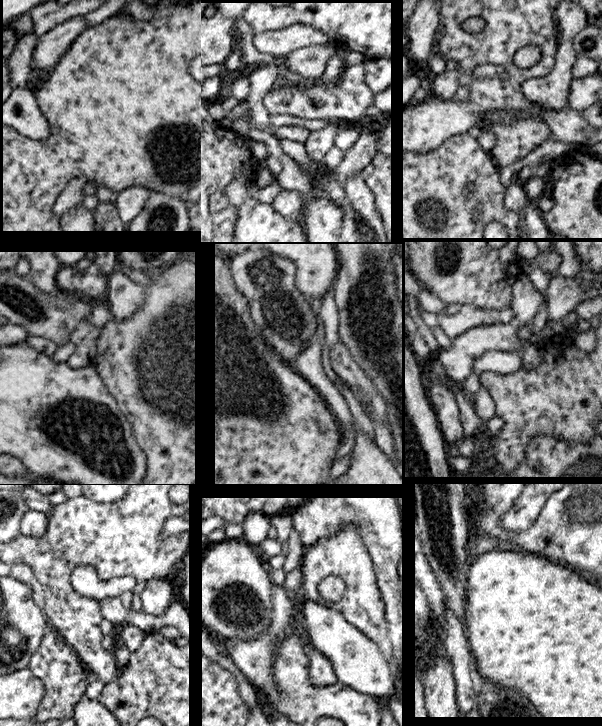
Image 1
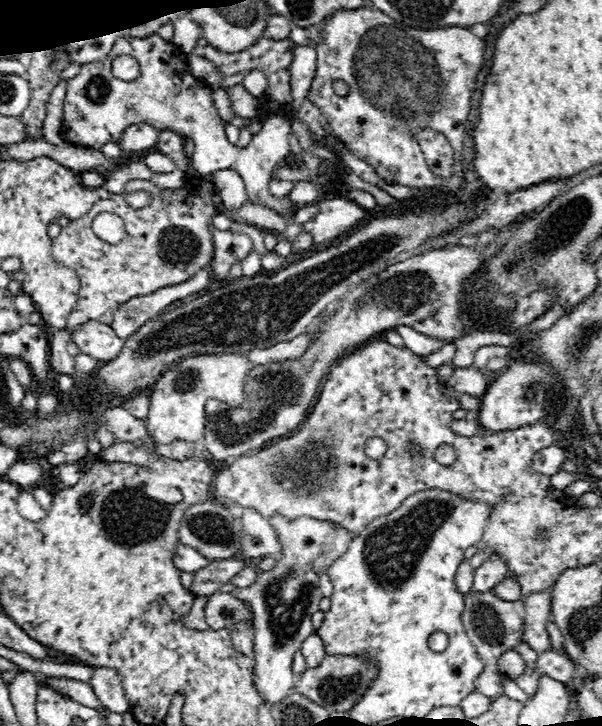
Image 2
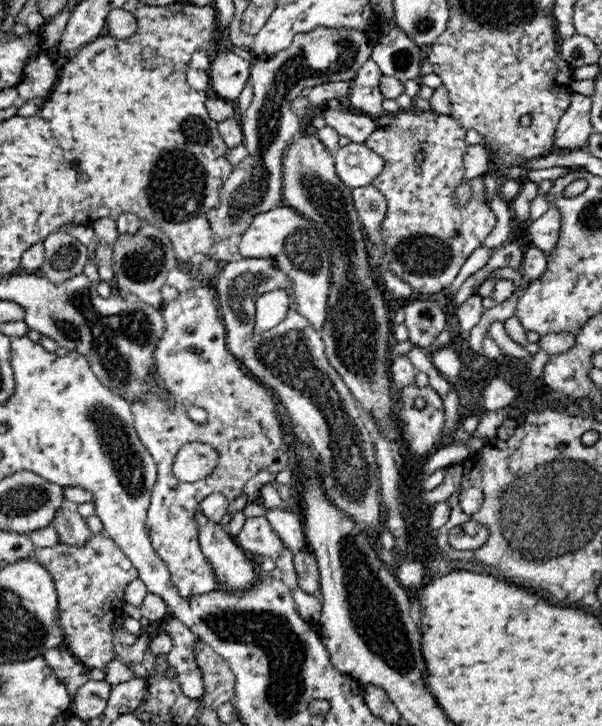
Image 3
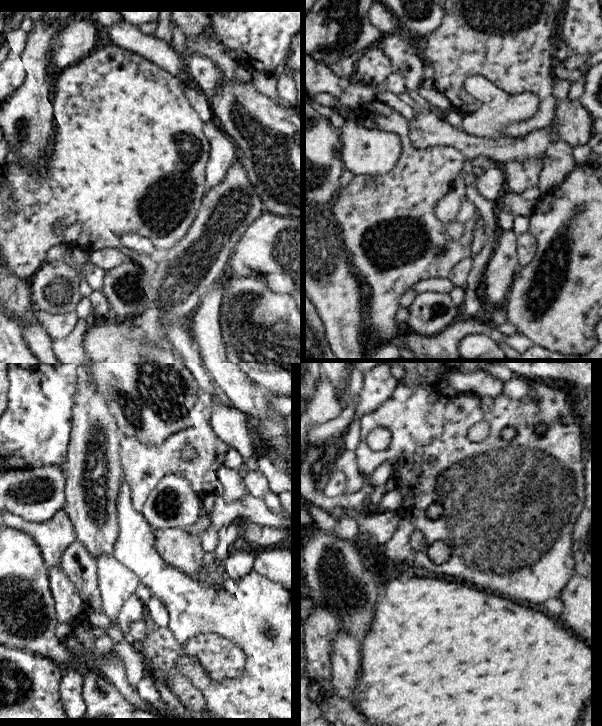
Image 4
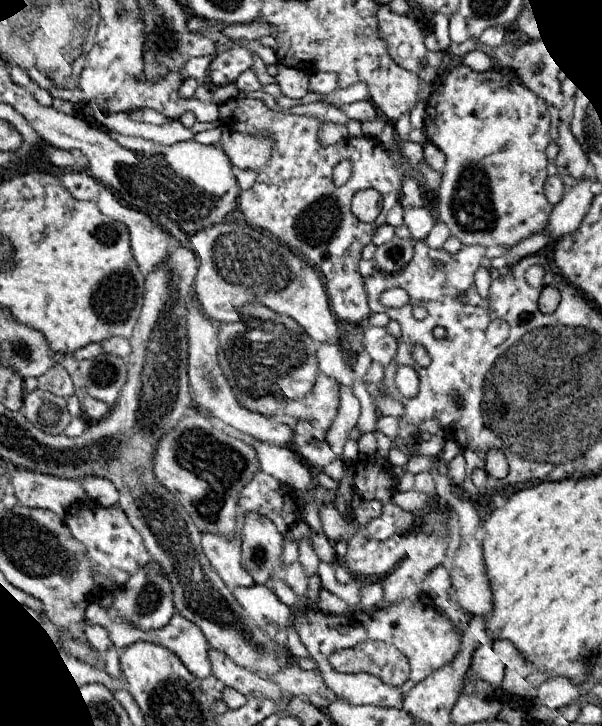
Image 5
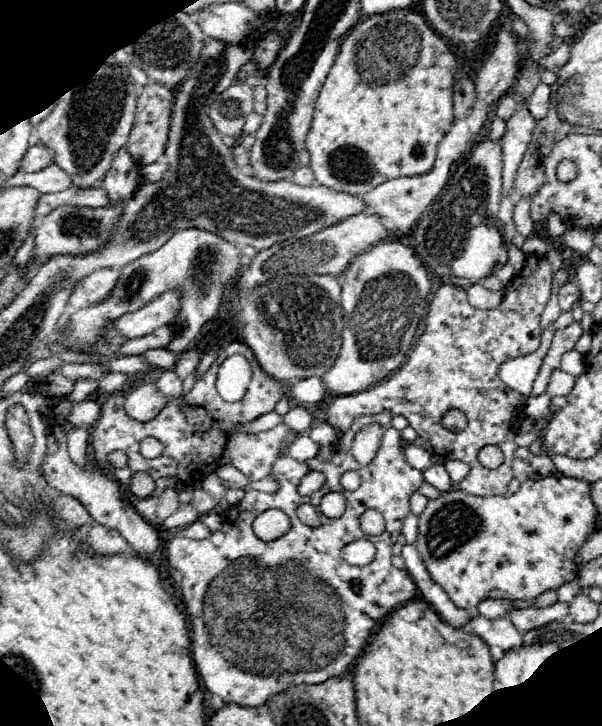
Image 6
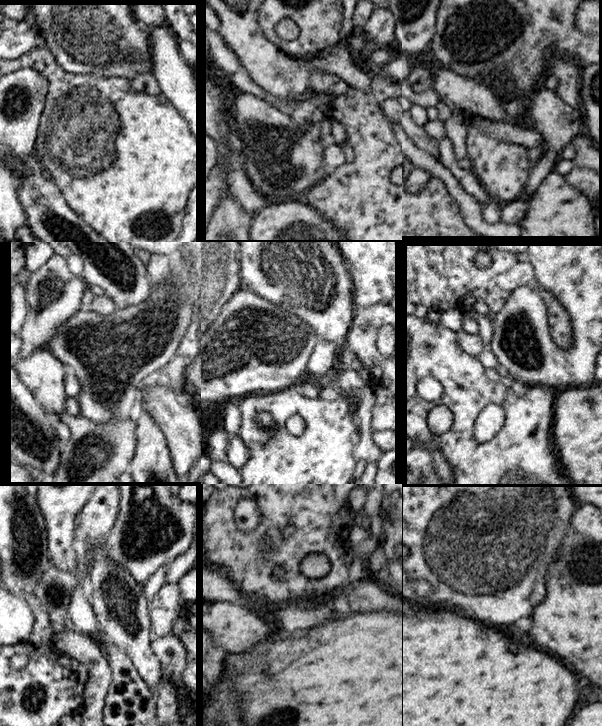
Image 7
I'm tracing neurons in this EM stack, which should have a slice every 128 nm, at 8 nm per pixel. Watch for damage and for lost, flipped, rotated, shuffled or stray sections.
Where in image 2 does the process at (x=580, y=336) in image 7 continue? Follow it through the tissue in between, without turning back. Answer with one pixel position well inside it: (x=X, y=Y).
(x=98, y=108)

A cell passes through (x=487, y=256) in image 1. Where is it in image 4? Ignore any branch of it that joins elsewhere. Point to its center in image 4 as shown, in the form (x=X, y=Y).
(x=388, y=222)

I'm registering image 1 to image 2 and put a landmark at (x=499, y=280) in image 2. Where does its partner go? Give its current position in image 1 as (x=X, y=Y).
(x=352, y=585)

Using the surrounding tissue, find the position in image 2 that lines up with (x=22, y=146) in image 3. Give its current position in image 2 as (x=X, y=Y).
(x=132, y=673)

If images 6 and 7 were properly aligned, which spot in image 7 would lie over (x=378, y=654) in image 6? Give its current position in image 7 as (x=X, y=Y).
(x=592, y=461)

